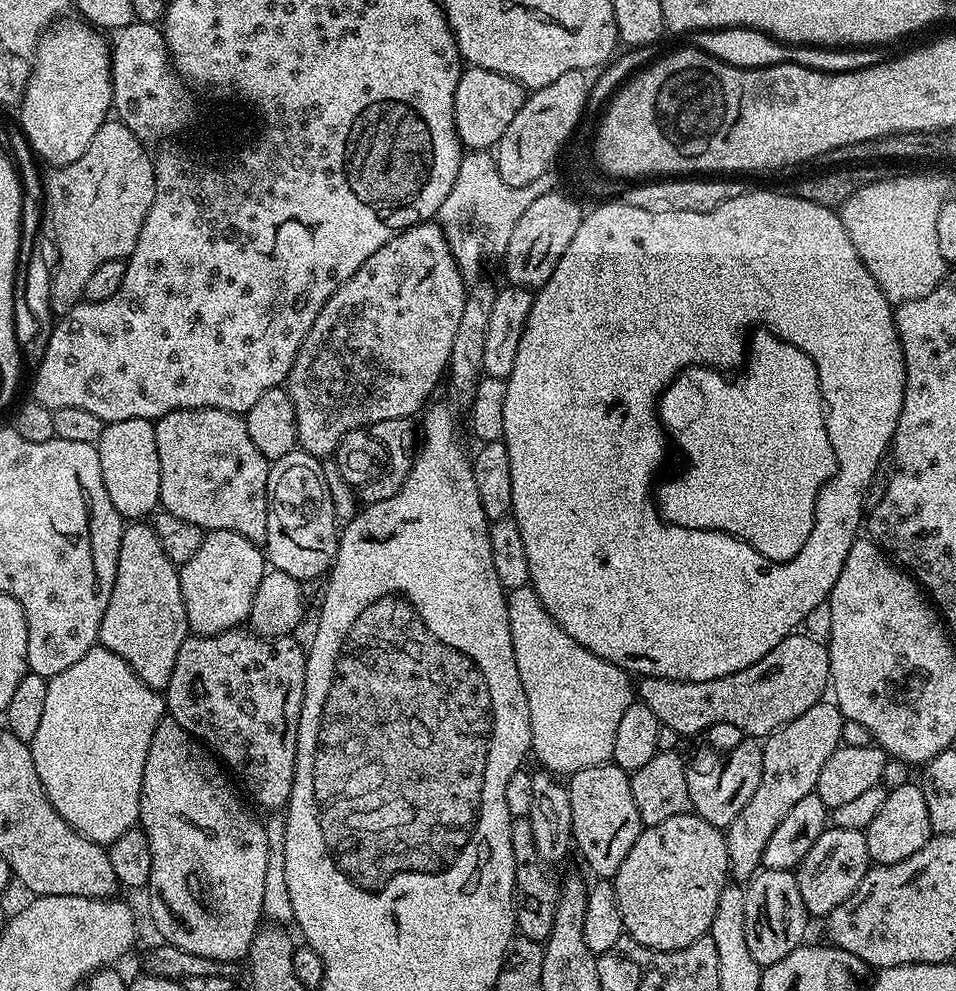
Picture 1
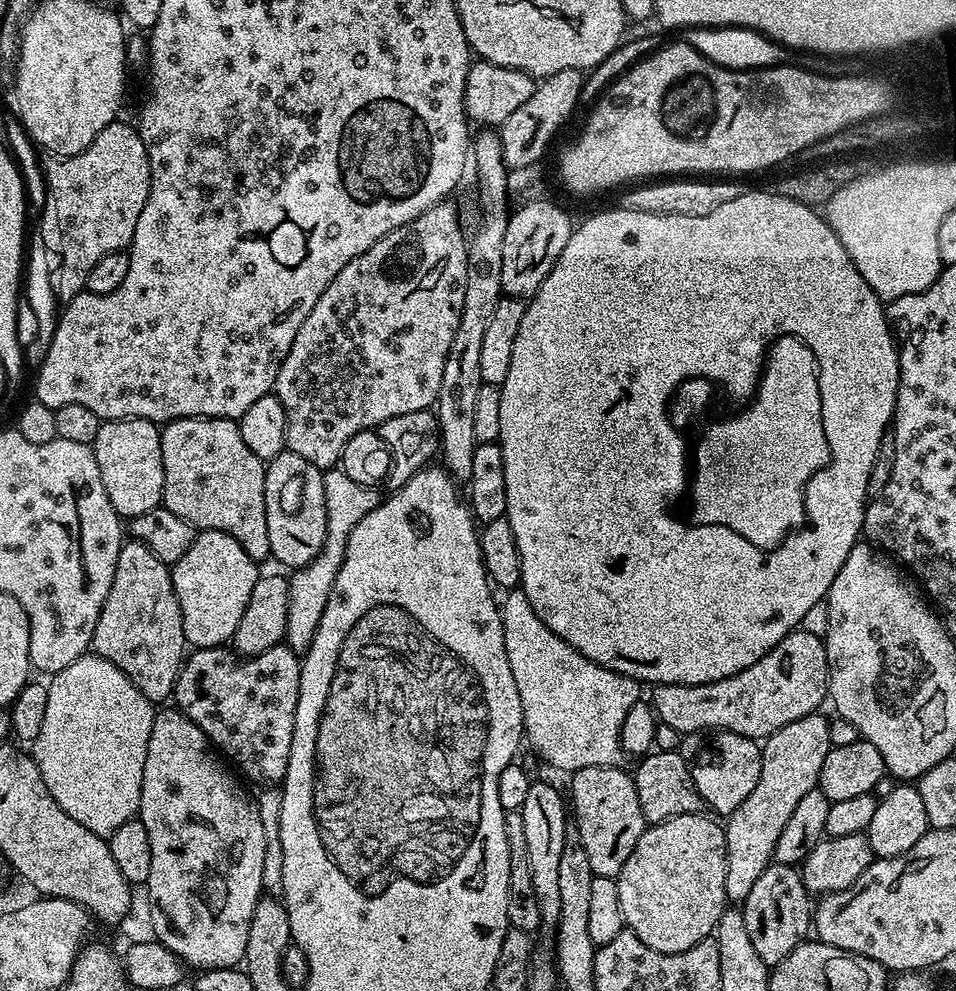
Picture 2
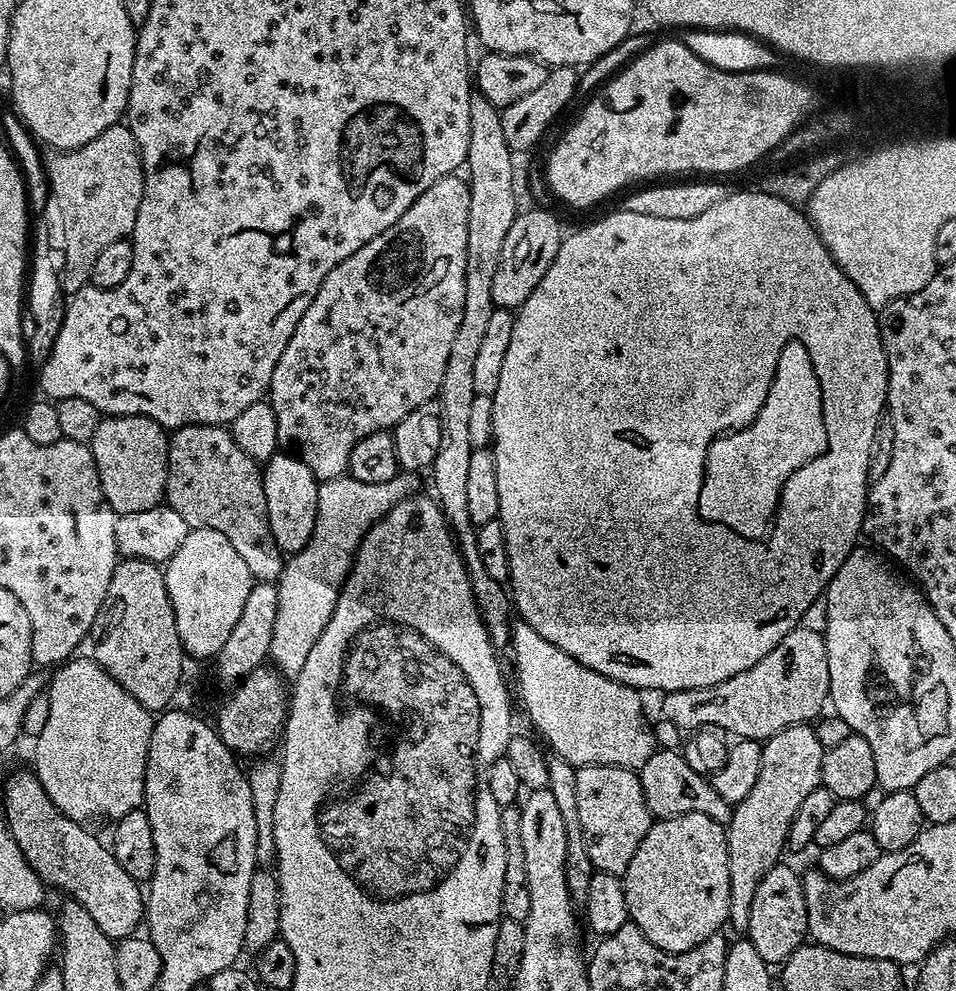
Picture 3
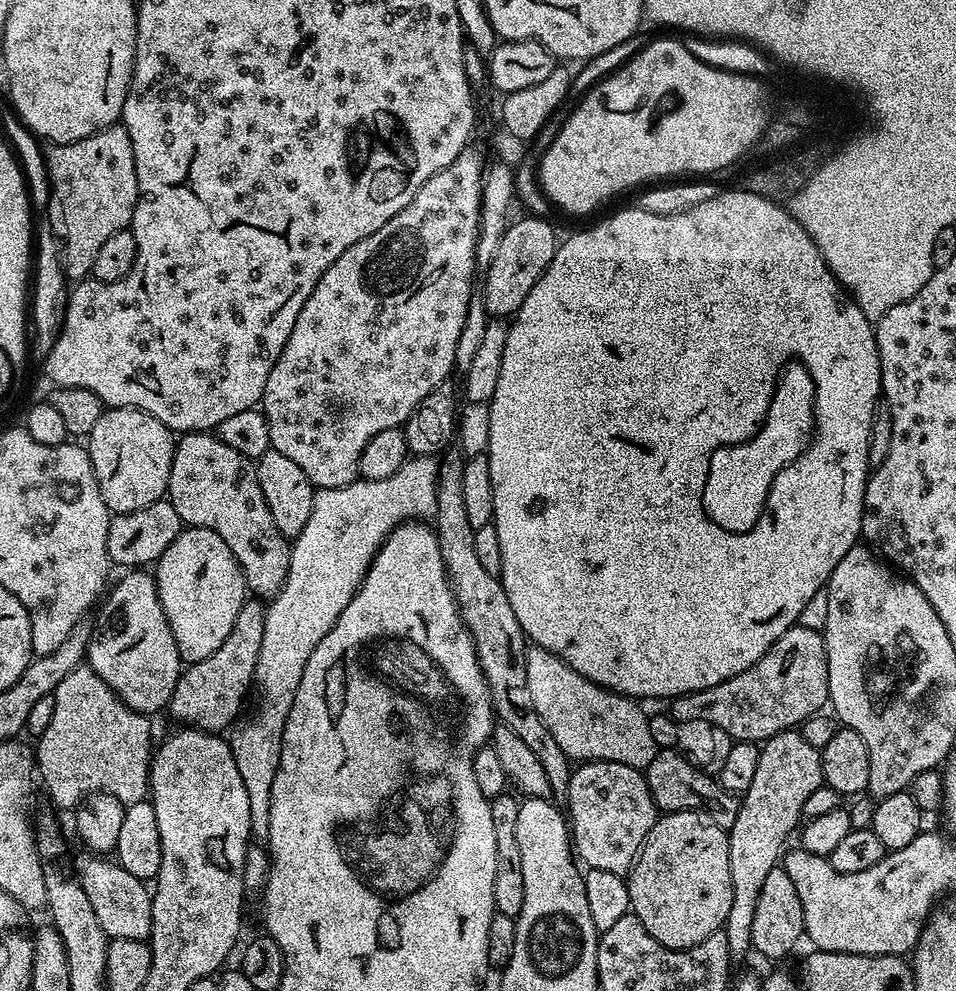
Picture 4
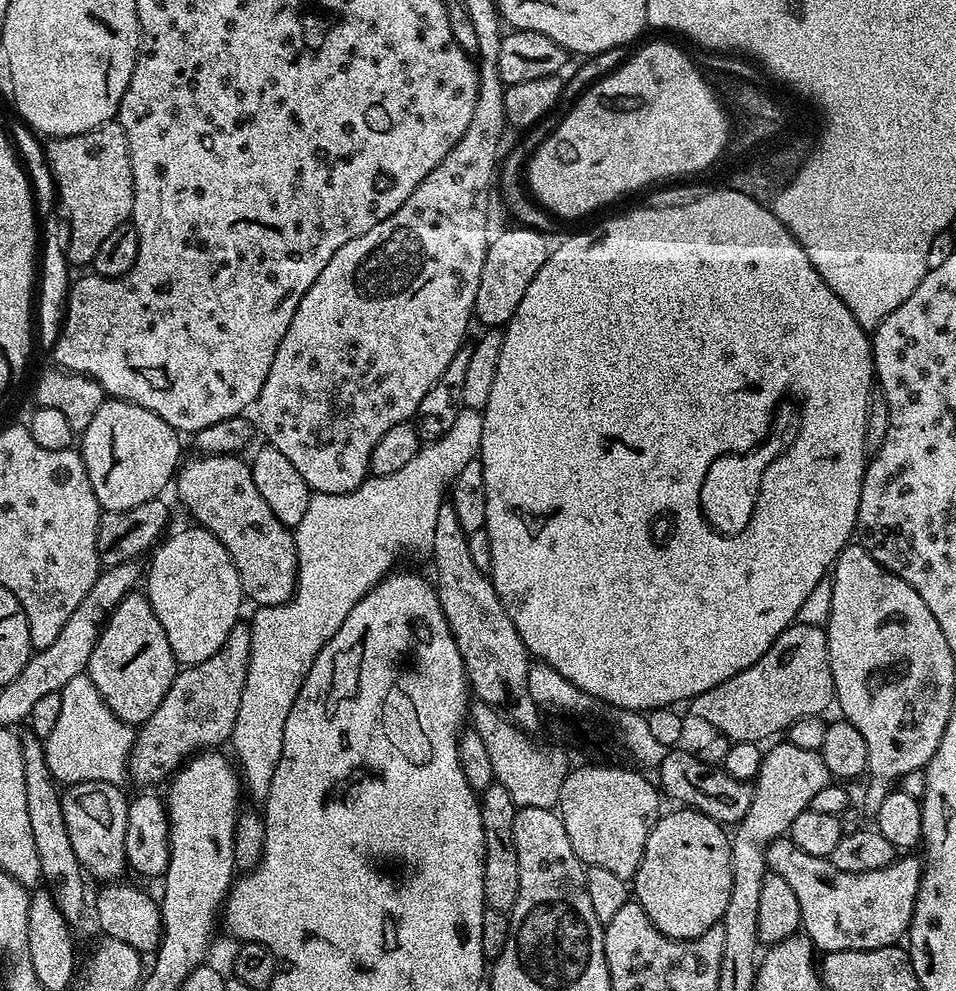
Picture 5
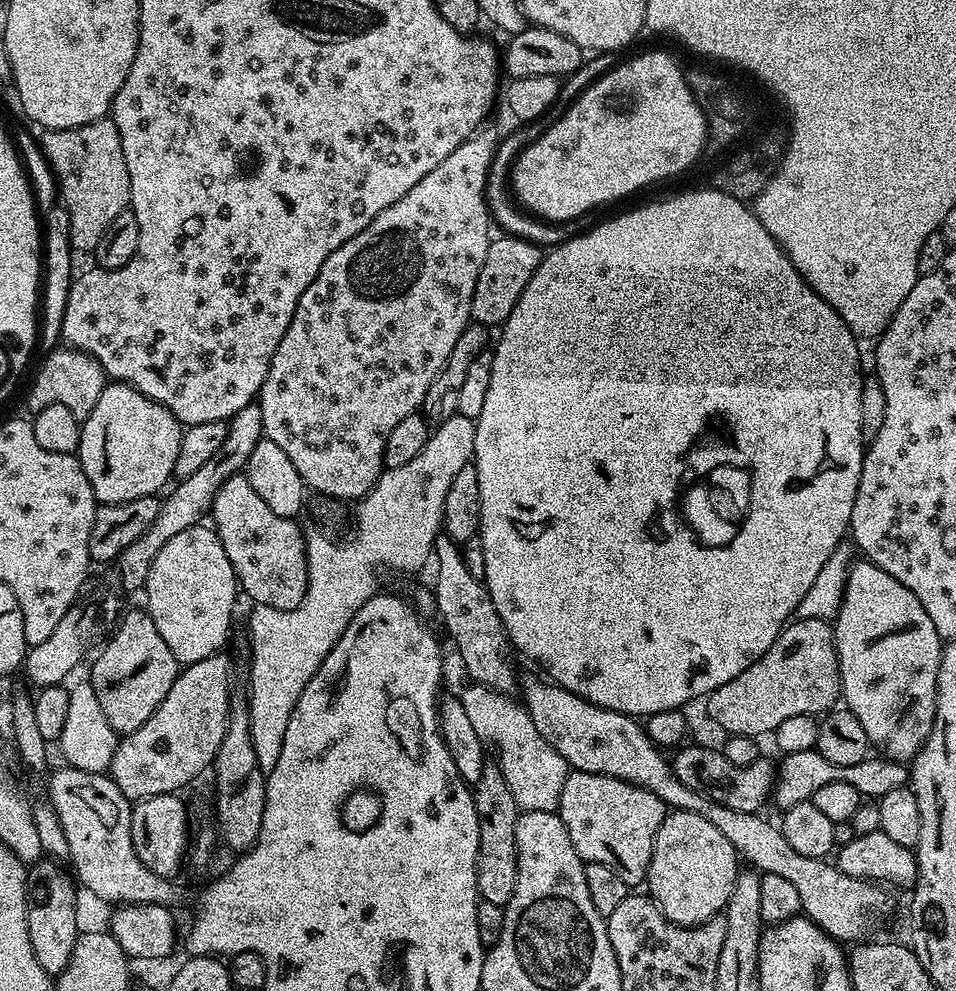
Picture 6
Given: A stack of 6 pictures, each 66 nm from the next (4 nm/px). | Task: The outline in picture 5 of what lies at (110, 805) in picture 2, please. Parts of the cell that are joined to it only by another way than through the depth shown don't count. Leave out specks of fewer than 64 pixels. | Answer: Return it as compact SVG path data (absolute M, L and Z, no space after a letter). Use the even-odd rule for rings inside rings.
M86 674L78 678L70 678L70 682L66 682L66 686L60 692L60 697L62 711L58 714L58 722L44 740L46 766L50 766L50 774L56 779L57 785L67 786L82 782L123 785L123 780L129 779L128 759L136 741L137 729L131 724L122 722L122 718L118 718L114 710L106 706L102 694L98 694L98 686L94 686L94 682Z

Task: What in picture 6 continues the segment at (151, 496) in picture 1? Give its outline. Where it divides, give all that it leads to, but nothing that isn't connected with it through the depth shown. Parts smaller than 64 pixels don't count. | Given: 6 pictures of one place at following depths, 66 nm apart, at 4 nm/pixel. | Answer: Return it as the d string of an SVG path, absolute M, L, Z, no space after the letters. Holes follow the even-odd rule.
M105 383L102 395L94 410L80 425L80 447L78 459L97 501L101 505L125 504L143 496L156 496L159 488L174 476L174 462L178 458L178 446L182 435L182 425L176 415L166 410L158 402L146 398L129 384Z

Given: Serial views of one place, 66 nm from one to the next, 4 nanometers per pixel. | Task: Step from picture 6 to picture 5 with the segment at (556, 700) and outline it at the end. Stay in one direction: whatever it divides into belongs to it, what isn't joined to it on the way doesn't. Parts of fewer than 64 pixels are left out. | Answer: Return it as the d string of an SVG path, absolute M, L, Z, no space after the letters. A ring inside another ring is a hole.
M790 838L772 841L765 850L769 872L786 878L798 894L798 910L803 935L821 953L846 950L874 950L899 945L908 935L920 889L921 861L904 854L878 870L847 872L838 870L826 856L806 854Z

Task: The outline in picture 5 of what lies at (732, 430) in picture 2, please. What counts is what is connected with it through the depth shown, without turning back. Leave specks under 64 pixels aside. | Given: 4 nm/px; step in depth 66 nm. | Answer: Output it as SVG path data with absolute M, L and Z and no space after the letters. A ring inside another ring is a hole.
M775 434L769 435L763 442L757 443L756 447L748 452L735 452L733 456L719 456L714 462L710 462L710 470L706 470L702 490L700 491L700 510L709 524L721 534L740 532L748 526L750 518L754 514L754 506L758 502L758 490L762 486L762 474L781 452L785 451L786 440Z

